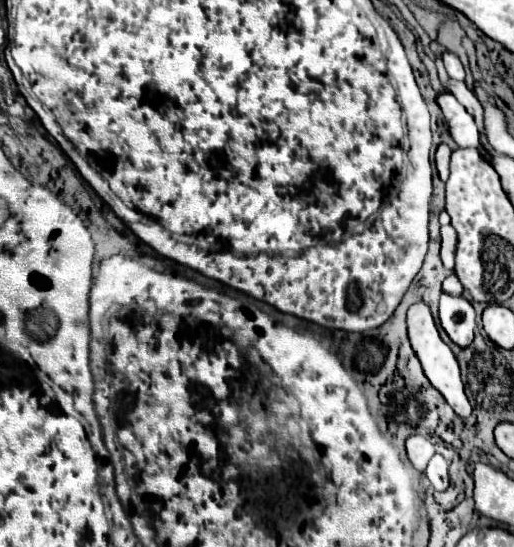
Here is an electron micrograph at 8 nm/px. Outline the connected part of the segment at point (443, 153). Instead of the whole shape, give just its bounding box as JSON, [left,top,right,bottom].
[435,145,451,181]

